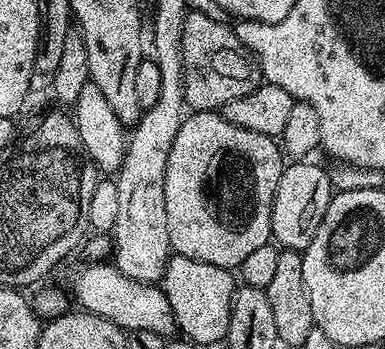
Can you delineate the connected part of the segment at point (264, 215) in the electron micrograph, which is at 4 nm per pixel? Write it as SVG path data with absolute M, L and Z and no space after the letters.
M191 111L176 130L172 150L168 150L168 168L164 170L164 210L168 210L168 238L177 255L187 256L212 266L231 270L259 246L271 243L272 202L284 167L284 153L273 136L232 126L217 111Z

